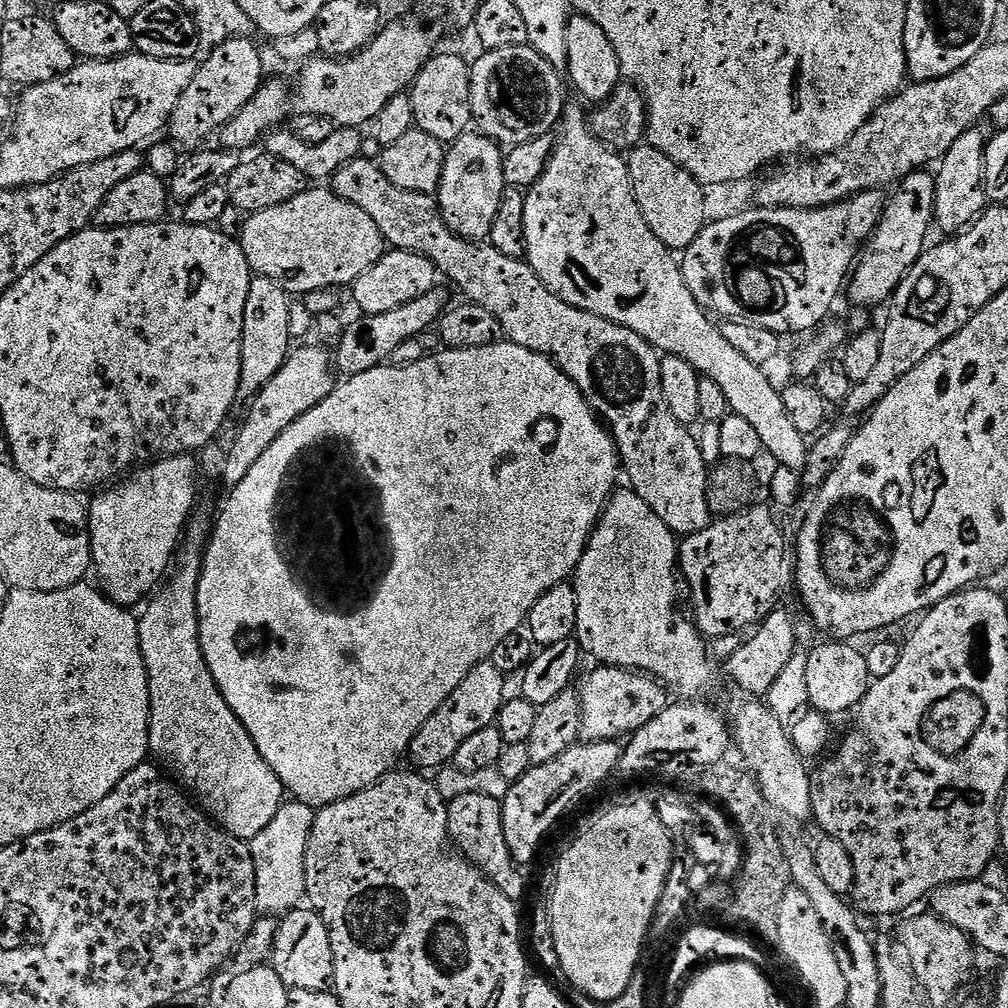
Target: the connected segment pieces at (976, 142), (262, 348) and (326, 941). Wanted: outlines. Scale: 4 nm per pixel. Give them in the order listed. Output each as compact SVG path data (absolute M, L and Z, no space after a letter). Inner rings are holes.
M973 126L963 132L952 146L943 153L944 161L940 164L940 172L936 177L936 210L935 219L944 228L964 230L973 225L981 217L986 208L984 190L984 150L986 136L979 126Z
M253 277L243 315L242 374L239 375L237 401L251 401L284 365L291 349L289 332L290 296L270 279Z
M308 906L293 908L277 923L276 937L270 953L270 967L278 974L278 978L282 978L288 989L326 992L332 988L334 954L330 946L330 934L319 912Z

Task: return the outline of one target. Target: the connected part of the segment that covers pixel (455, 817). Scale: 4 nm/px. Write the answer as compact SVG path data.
M470 793L447 803L447 826L449 836L465 860L475 865L512 901L521 903L526 894L526 880L518 869L506 844L505 828L502 826L501 801L480 793Z

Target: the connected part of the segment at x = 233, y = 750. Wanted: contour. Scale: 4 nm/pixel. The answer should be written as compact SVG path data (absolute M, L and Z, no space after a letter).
M191 579L174 585L153 606L152 613L148 616L148 621L142 624L142 639L144 641L144 657L148 663L148 685L150 686L150 694L152 695L152 710L148 717L148 746L151 755L180 781L188 795L224 831L229 832L234 838L251 842L255 836L262 834L262 830L266 830L266 826L270 826L270 818L274 818L274 814L278 814L280 805L285 802L286 793L284 791L284 783L278 778L278 774L274 774L274 770L268 765L266 758L262 758L258 746L254 746L254 742L250 738L250 734L246 730L244 723L236 717L234 710L230 710L226 698L220 692L220 687L214 682L214 674L210 674L210 666L204 661L204 655L200 649L200 626L196 618L196 585Z

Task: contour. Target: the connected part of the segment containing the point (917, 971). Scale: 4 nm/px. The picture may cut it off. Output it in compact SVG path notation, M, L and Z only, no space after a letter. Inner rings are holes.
M933 914L916 916L904 924L904 936L909 940L912 958L912 973L927 999L936 1004L944 1004L964 984L968 971L972 968L974 944L968 935Z

